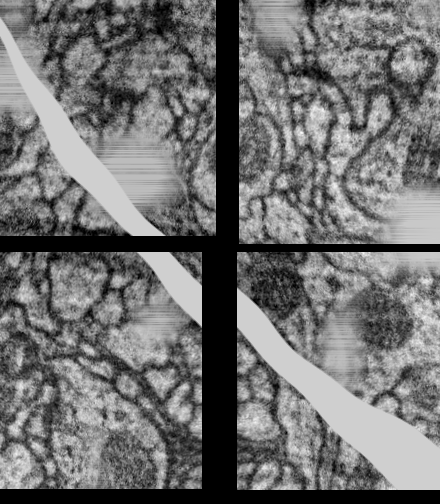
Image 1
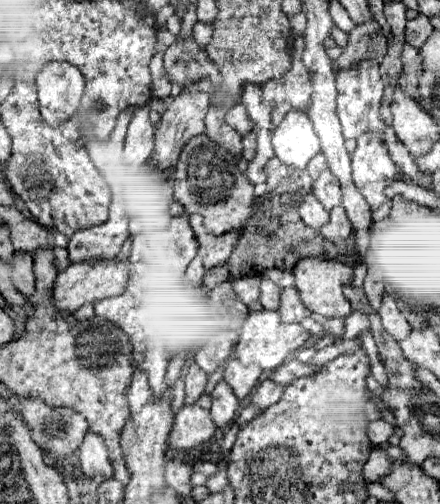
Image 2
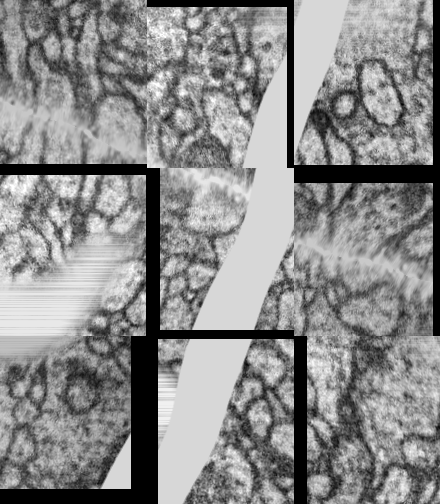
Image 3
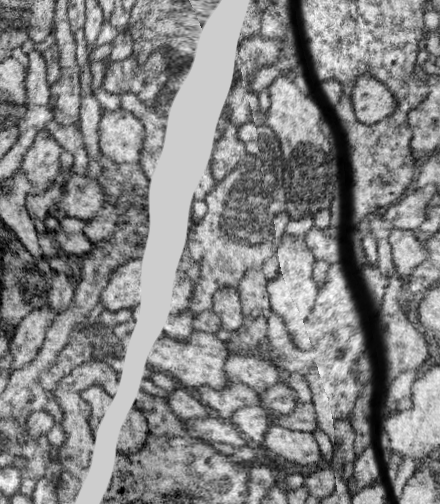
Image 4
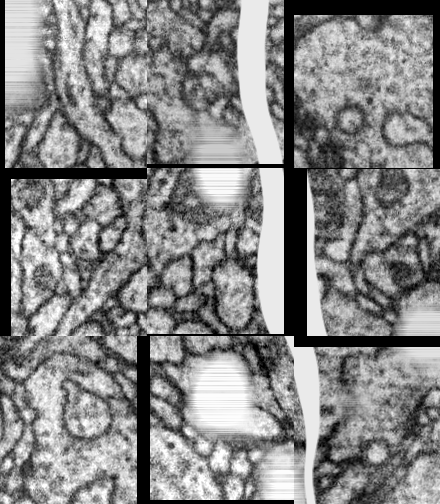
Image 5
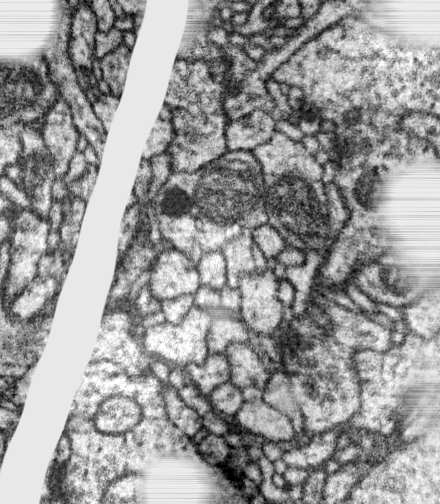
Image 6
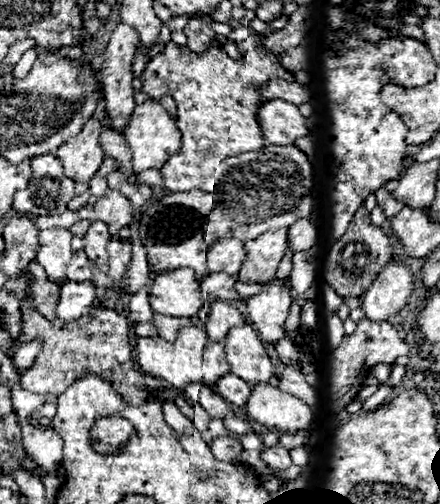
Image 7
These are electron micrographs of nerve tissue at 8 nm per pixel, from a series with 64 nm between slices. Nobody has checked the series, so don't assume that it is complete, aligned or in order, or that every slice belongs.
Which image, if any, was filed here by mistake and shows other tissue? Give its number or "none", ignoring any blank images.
none

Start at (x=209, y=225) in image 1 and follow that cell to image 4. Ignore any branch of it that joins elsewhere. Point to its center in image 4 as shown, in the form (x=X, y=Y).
(x=253, y=291)

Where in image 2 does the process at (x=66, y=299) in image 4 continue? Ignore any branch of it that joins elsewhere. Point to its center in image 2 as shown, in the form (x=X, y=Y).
(x=392, y=321)

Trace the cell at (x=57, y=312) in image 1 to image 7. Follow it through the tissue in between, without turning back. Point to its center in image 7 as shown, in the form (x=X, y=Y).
(x=177, y=293)

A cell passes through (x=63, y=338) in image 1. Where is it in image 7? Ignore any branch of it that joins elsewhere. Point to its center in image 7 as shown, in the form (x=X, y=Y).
(x=140, y=306)

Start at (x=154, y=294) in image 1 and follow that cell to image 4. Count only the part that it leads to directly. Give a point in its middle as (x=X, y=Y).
(x=227, y=307)

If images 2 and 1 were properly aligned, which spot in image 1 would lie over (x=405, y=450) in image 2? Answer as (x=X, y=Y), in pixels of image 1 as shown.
(x=10, y=447)

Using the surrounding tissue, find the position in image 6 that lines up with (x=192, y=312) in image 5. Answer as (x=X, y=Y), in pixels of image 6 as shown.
(x=227, y=310)

